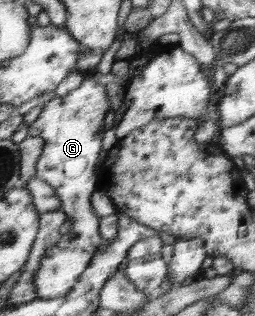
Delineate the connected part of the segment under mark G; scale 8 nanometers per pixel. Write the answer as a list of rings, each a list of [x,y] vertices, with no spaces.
[[[84,73],[83,83],[64,97],[50,101],[40,119],[29,128],[28,136],[42,137],[46,141],[46,150],[38,163],[38,177],[57,188],[64,202],[63,211],[69,219],[76,221],[75,227],[43,257],[43,267],[35,279],[39,298],[53,299],[69,294],[92,265],[105,240],[101,235],[102,219],[95,213],[91,197],[101,183],[97,169],[107,135],[107,115],[111,111],[113,103],[109,99],[109,87],[97,83],[95,73]]]

